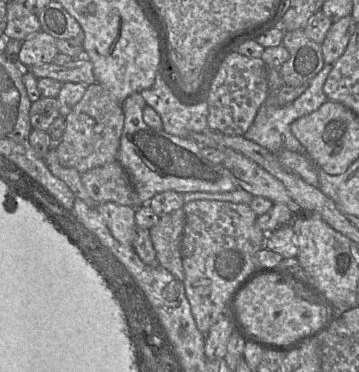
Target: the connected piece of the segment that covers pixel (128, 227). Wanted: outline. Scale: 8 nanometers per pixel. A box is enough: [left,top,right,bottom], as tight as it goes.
[96,202,136,245]

